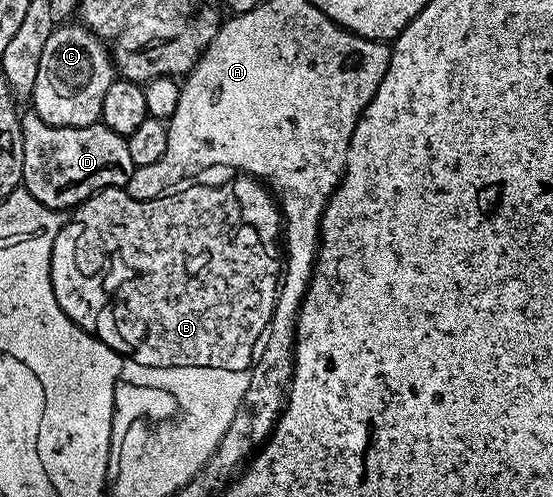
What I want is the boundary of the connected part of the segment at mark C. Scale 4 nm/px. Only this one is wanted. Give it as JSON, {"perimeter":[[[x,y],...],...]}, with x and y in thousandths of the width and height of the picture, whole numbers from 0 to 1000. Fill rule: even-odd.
{"perimeter":[[[136,46],[123,54],[101,52],[89,82],[81,82],[81,101],[74,105],[74,139],[67,139],[67,171],[54,195],[54,205],[63,207],[61,229],[98,256],[152,256],[181,245],[183,203],[190,203],[190,187],[204,157],[204,129],[188,80],[172,72],[159,54]]]}

